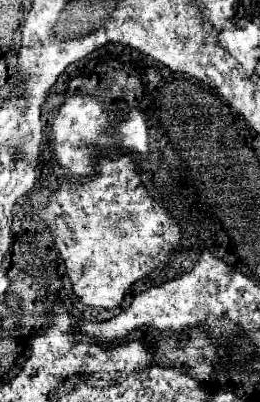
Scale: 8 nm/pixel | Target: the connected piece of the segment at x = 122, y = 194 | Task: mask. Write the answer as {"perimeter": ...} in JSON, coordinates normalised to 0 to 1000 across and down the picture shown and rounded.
{"perimeter":[[[462,388],[454,398],[392,393],[377,403],[377,428],[354,448],[246,453],[192,493],[192,507],[154,522],[185,567],[223,602],[231,637],[254,657],[254,677],[285,711],[292,736],[331,761],[362,766],[446,766],[462,761],[485,721],[577,672],[631,657],[662,622],[685,622],[692,567],[638,517],[623,517],[554,468],[523,413],[500,388]]]}

